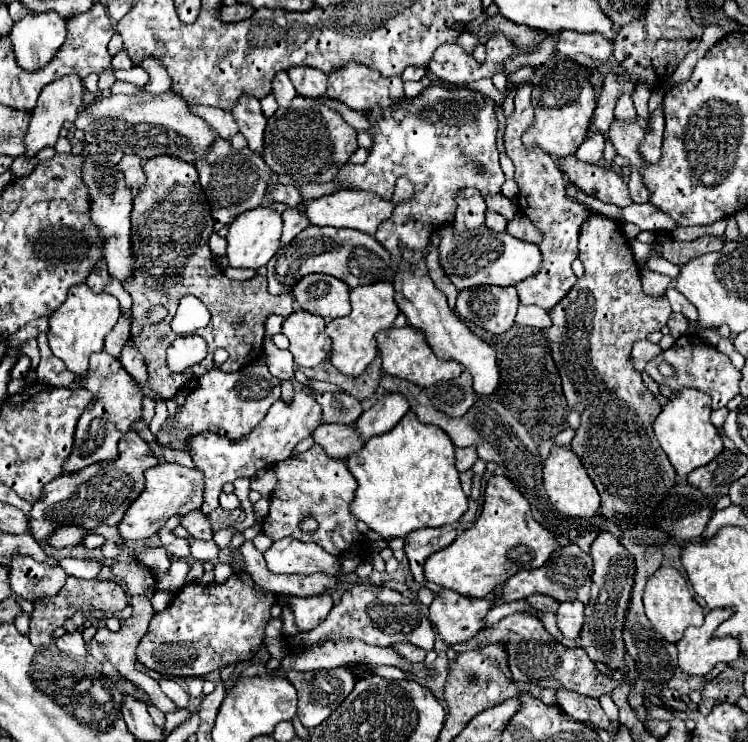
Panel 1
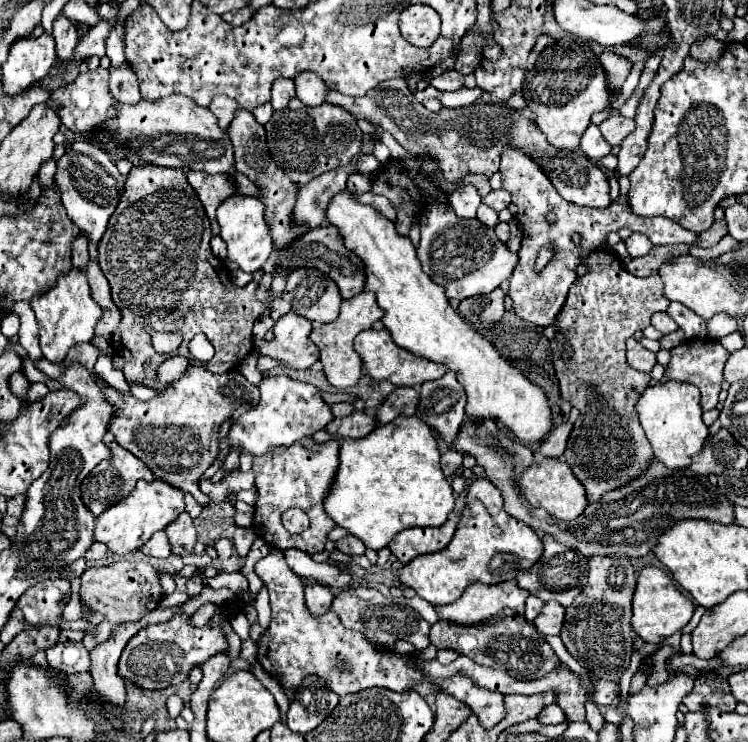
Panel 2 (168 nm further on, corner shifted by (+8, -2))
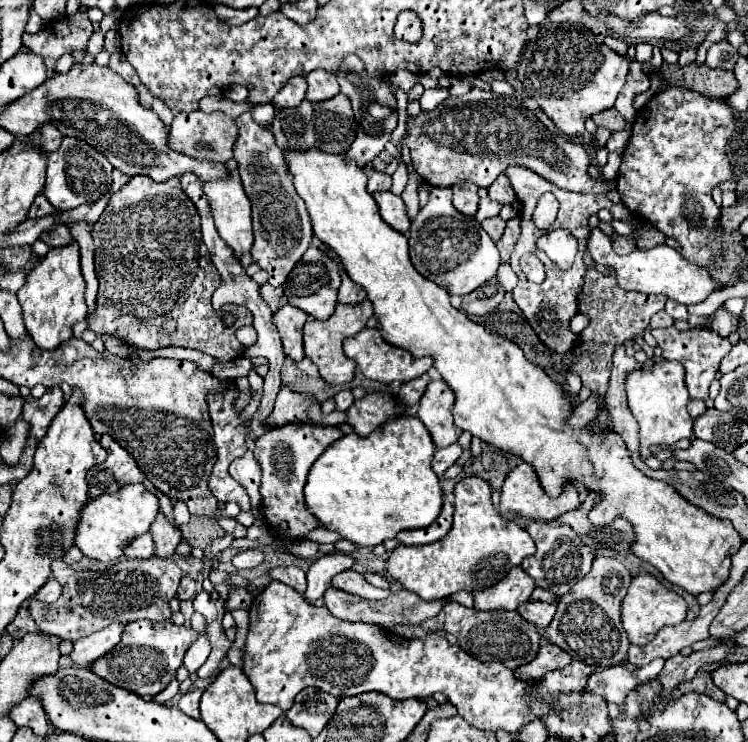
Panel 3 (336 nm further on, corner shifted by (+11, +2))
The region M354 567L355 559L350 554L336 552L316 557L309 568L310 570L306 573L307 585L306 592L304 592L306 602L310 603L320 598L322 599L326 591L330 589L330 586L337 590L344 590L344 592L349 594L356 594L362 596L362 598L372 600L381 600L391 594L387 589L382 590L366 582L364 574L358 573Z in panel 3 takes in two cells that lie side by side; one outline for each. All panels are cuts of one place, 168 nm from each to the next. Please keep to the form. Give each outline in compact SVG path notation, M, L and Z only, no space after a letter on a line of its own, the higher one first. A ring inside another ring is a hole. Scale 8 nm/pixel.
M336 552L316 557L306 573L307 585L304 592L306 602L322 599L330 589L332 578L354 567L355 559L350 554Z
M355 568L336 574L331 580L331 586L337 590L344 590L349 594L356 594L372 600L381 600L391 594L387 589L382 590L366 582L364 574L358 573Z

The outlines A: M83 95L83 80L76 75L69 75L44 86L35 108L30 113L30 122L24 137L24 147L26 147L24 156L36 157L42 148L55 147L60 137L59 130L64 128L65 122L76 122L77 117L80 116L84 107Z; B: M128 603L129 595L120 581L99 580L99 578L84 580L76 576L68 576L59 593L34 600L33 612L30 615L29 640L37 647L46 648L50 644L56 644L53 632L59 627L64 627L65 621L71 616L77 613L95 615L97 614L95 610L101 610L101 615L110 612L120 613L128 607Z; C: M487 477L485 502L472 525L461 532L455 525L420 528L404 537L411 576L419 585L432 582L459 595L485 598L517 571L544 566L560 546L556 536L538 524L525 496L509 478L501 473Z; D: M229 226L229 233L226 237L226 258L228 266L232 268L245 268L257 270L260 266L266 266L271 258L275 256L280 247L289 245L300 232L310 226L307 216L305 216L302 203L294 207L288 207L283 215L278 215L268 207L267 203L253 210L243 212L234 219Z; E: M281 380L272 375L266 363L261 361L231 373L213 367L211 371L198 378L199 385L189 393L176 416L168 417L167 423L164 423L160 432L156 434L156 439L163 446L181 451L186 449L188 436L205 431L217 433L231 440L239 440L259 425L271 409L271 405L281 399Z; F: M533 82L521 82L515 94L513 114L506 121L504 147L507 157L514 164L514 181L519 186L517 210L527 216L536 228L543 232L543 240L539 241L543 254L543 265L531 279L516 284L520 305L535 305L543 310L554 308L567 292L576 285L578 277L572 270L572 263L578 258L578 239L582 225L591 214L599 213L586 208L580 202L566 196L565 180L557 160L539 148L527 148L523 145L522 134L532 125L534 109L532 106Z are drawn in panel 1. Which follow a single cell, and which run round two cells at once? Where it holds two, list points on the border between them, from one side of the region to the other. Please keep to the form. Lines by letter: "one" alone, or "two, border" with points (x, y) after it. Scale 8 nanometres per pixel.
A: one
B: one
C: two, border (459, 532), (451, 543), (435, 551), (424, 562), (423, 573), (428, 581)
D: two, border (281, 216), (282, 224), (279, 238), (281, 245)
E: one
F: one

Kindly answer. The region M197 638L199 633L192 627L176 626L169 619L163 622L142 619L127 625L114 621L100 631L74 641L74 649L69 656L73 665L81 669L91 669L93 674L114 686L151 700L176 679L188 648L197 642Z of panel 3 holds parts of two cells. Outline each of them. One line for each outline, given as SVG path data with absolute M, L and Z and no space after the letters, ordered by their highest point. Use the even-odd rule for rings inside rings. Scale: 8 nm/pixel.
M146 619L129 622L119 645L108 653L107 657L92 665L92 672L114 686L132 691L137 696L151 700L176 679L177 671L183 665L188 648L197 642L199 633L186 626L176 626L169 619L153 622Z
M114 621L100 631L74 641L74 649L69 655L73 665L81 669L92 669L95 662L107 657L119 645L124 627L123 622Z

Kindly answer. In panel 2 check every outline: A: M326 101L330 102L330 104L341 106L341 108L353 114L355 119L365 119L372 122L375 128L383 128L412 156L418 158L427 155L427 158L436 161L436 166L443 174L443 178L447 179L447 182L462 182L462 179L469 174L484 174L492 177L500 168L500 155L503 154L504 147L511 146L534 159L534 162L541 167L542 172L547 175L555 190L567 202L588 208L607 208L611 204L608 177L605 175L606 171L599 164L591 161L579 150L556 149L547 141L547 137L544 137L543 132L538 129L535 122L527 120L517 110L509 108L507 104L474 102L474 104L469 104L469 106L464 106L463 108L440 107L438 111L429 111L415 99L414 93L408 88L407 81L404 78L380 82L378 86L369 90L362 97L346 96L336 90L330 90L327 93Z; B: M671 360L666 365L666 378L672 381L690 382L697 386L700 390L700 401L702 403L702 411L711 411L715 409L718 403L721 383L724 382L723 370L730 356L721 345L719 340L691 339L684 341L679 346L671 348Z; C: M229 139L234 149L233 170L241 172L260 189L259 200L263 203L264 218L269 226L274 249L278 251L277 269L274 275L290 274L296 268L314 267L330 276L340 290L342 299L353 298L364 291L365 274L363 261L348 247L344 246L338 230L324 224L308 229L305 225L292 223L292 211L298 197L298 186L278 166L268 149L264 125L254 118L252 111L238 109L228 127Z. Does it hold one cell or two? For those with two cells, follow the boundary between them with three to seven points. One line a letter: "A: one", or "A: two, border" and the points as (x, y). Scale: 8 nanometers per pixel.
A: one
B: one
C: two, border (309, 231), (306, 231), (289, 246), (278, 251)

